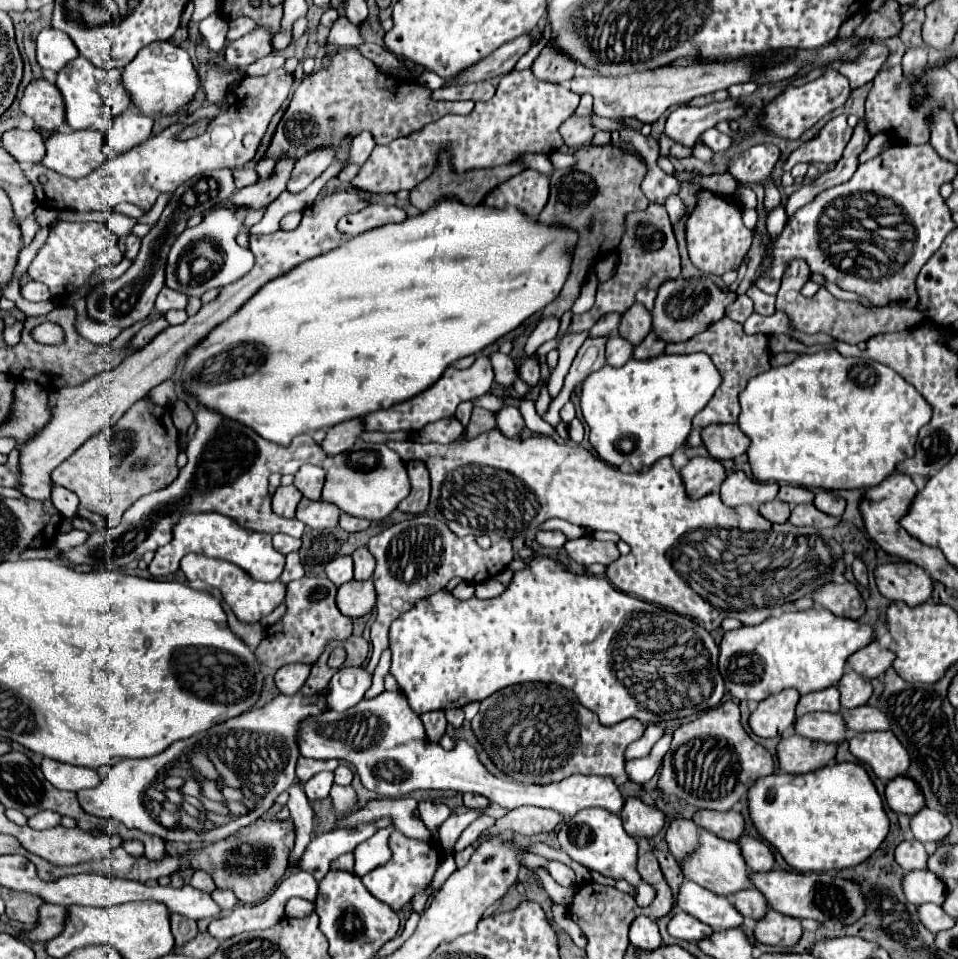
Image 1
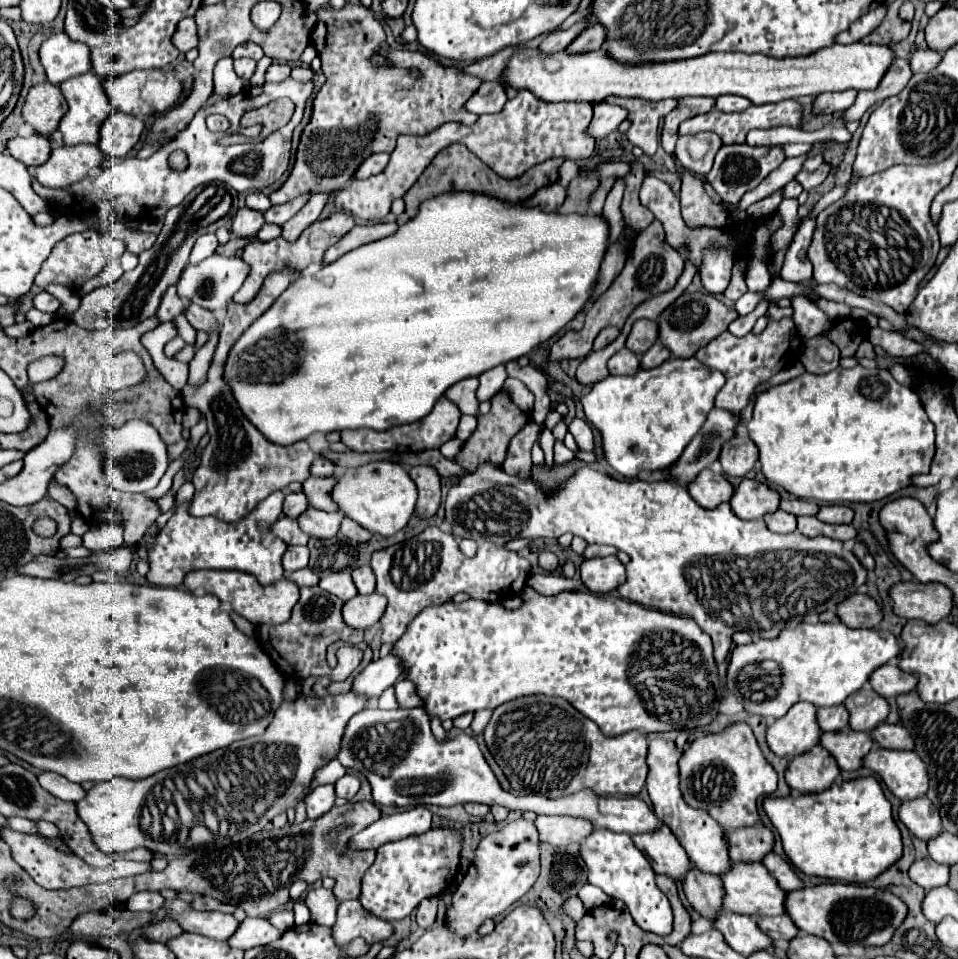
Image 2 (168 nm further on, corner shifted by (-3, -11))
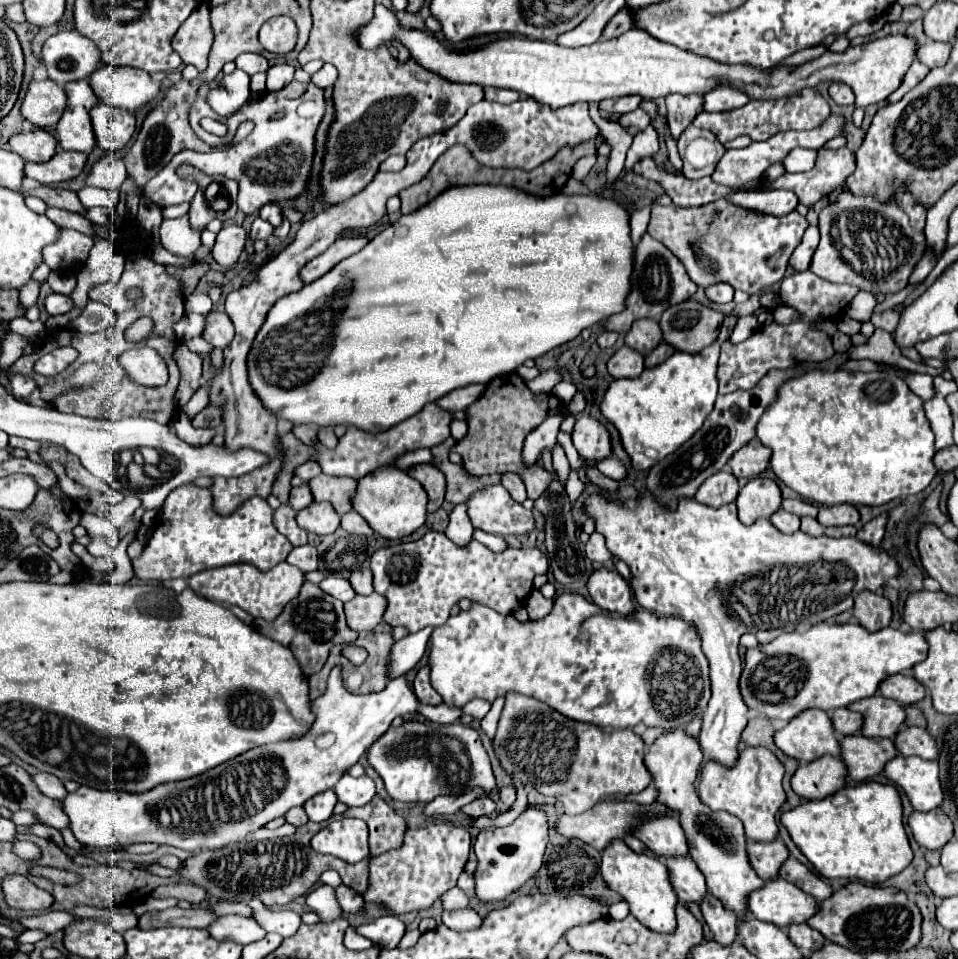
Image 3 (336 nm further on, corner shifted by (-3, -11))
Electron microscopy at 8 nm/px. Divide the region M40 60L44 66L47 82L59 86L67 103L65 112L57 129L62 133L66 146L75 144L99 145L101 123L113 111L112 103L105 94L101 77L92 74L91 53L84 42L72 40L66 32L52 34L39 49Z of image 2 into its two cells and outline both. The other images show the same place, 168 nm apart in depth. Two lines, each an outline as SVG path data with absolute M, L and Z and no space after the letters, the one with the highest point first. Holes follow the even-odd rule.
M66 32L52 34L39 50L47 82L54 86L93 69L89 46L72 40Z
M89 71L81 76L70 78L59 87L67 103L67 112L57 126L59 132L62 133L63 143L66 146L75 144L99 145L101 123L113 111L112 103L109 102L109 98L105 94L101 77L97 77Z

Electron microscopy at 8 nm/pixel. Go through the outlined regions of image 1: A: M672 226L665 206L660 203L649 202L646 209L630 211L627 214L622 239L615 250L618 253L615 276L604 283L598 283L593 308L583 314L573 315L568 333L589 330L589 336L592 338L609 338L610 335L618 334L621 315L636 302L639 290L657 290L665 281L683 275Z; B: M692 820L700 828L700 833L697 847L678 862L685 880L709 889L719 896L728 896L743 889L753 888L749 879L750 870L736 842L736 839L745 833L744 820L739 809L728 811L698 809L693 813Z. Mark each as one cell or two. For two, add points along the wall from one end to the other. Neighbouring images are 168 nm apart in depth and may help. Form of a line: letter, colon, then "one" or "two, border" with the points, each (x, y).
A: two, border (620, 315), (613, 311), (606, 313), (590, 330)
B: two, border (700, 828), (718, 836), (735, 842)

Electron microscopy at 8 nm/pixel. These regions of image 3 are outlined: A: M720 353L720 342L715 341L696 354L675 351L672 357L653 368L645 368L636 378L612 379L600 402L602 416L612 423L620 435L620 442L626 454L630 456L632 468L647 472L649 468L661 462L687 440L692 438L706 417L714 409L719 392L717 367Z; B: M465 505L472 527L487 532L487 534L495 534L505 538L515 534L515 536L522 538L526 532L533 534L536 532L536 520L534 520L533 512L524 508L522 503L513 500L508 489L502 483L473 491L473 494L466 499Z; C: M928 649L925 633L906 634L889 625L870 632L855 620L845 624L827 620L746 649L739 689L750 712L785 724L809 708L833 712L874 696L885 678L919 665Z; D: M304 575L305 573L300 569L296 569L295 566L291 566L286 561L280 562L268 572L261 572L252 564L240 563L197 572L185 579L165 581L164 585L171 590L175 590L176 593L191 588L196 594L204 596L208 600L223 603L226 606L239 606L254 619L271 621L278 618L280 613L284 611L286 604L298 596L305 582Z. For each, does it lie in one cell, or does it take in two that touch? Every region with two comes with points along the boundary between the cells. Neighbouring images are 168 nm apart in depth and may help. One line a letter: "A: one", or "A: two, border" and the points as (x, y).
A: one
B: one
C: one
D: one

